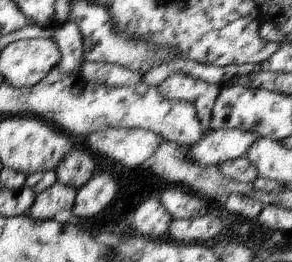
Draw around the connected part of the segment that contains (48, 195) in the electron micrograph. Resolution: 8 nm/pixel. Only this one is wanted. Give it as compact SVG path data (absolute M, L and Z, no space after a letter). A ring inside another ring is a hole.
M54 170L27 174L24 186L31 188L35 194L27 214L33 220L50 220L57 212L70 210L74 206L77 189L56 182Z

